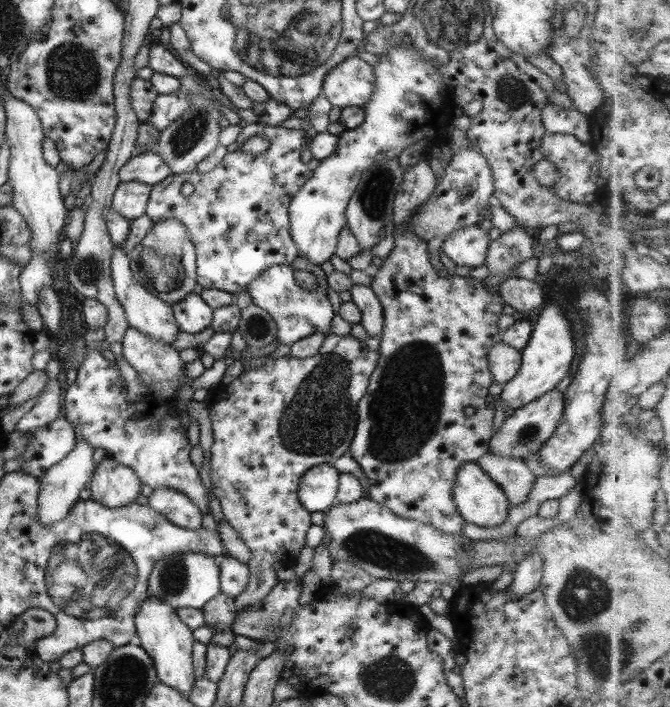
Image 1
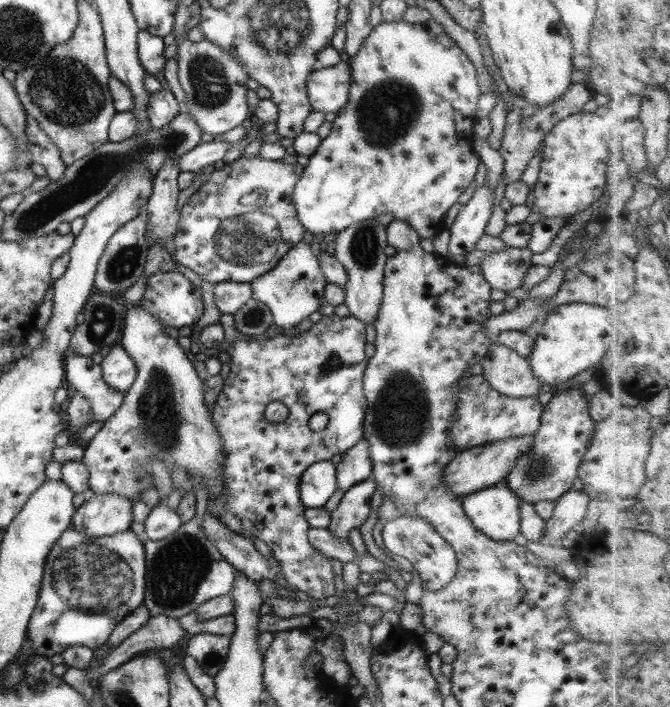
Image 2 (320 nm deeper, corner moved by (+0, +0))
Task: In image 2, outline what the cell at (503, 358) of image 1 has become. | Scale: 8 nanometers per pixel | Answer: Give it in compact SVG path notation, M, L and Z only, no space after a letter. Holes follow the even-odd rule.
M497 340L488 346L481 364L487 384L503 396L517 399L533 397L543 385L532 373L527 359Z

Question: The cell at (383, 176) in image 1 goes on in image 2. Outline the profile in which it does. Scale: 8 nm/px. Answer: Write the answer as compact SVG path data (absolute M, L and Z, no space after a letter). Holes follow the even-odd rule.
M362 220L341 230L335 237L333 255L343 265L347 281L342 286L348 314L364 324L373 324L381 306L383 296L383 271L387 256L383 253L386 243L386 226L379 226L377 221Z

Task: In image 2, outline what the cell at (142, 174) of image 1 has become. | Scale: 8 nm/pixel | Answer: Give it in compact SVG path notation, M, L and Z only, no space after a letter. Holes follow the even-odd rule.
M212 141L204 144L200 143L197 147L193 147L177 158L177 166L180 172L189 171L193 173L200 168L203 169L217 162L217 160L221 160L228 148L232 146L232 144L227 142Z

